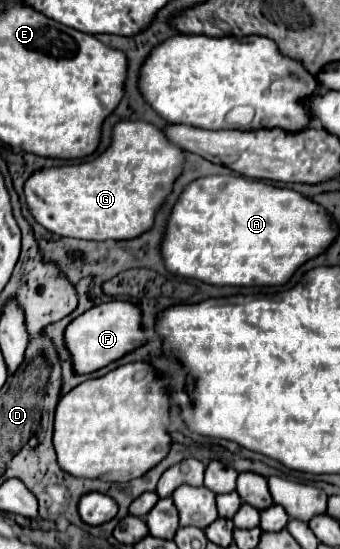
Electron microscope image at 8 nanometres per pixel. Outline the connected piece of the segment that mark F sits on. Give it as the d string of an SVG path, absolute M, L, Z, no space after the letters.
M112 300L78 316L64 332L66 348L72 354L74 370L78 374L90 374L114 360L120 360L128 352L144 346L150 340L150 334L144 330L142 310L128 300Z

